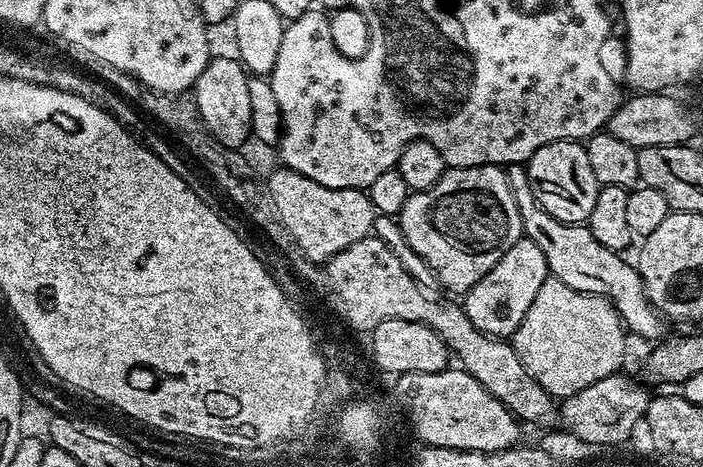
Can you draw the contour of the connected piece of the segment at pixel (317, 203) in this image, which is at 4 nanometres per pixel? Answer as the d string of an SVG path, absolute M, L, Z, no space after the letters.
M283 166L277 169L277 172L268 176L266 196L267 199L268 196L272 199L270 204L275 219L284 223L283 231L291 237L292 243L301 248L307 260L326 262L373 231L378 213L373 208L367 191L322 186L322 182L306 178L306 174L298 174Z

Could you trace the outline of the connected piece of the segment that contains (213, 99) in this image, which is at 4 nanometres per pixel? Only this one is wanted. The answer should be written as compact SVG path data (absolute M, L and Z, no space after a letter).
M230 56L211 57L202 74L196 80L192 96L199 108L199 114L211 135L222 145L239 149L250 136L250 99L248 95L249 75L239 59Z

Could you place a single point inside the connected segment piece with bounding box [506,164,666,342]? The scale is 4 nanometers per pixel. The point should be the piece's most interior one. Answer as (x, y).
(574, 256)

